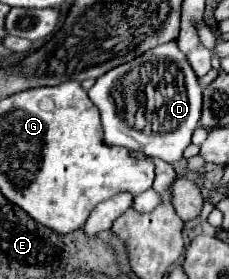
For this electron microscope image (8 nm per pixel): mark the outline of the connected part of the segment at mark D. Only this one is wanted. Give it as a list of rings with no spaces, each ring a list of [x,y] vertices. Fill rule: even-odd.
[[[166,43],[136,57],[132,63],[118,65],[106,75],[98,77],[94,87],[88,91],[88,95],[92,103],[100,109],[106,143],[126,147],[132,151],[142,151],[148,157],[158,157],[168,163],[176,163],[182,159],[182,153],[190,145],[190,137],[200,123],[200,109],[202,109],[200,91],[202,89],[198,85],[198,79],[192,67],[188,65],[184,53],[178,49],[176,43]],[[144,75],[156,75],[158,113],[154,111],[152,117],[148,113],[146,127],[134,129],[134,115],[142,109],[140,105],[136,109],[126,109],[126,107],[122,109],[122,89],[142,89],[142,93],[146,95]]]

